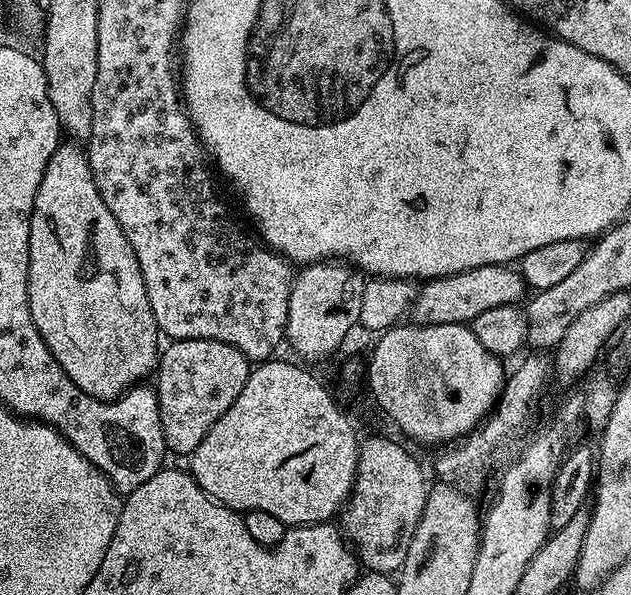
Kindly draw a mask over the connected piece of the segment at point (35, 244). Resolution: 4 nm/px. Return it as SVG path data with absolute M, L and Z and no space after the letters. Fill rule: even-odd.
M63 142L57 150L53 150L53 158L49 158L49 166L45 166L45 174L41 178L41 186L37 186L37 198L31 215L29 226L29 310L33 314L33 326L41 334L45 346L57 358L61 370L73 378L73 382L85 394L98 400L117 400L129 389L142 385L147 375L156 371L161 355L161 333L153 318L153 306L149 306L149 294L145 290L145 278L141 278L141 266L137 266L137 254L133 254L133 246L129 246L129 238L125 238L125 230L117 226L117 218L105 206L97 186L93 182L93 174L89 166L84 145L79 142Z

